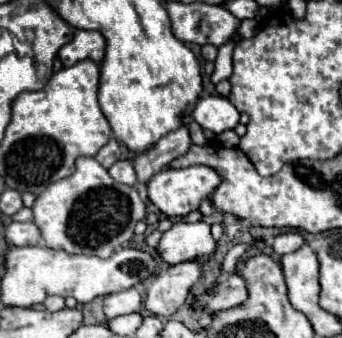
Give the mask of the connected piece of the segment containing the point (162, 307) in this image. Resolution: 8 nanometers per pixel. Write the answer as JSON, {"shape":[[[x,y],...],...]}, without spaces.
{"shape":[[[199,259],[177,263],[167,267],[147,285],[145,307],[149,313],[159,317],[171,317],[187,299],[189,289],[201,277]]]}

